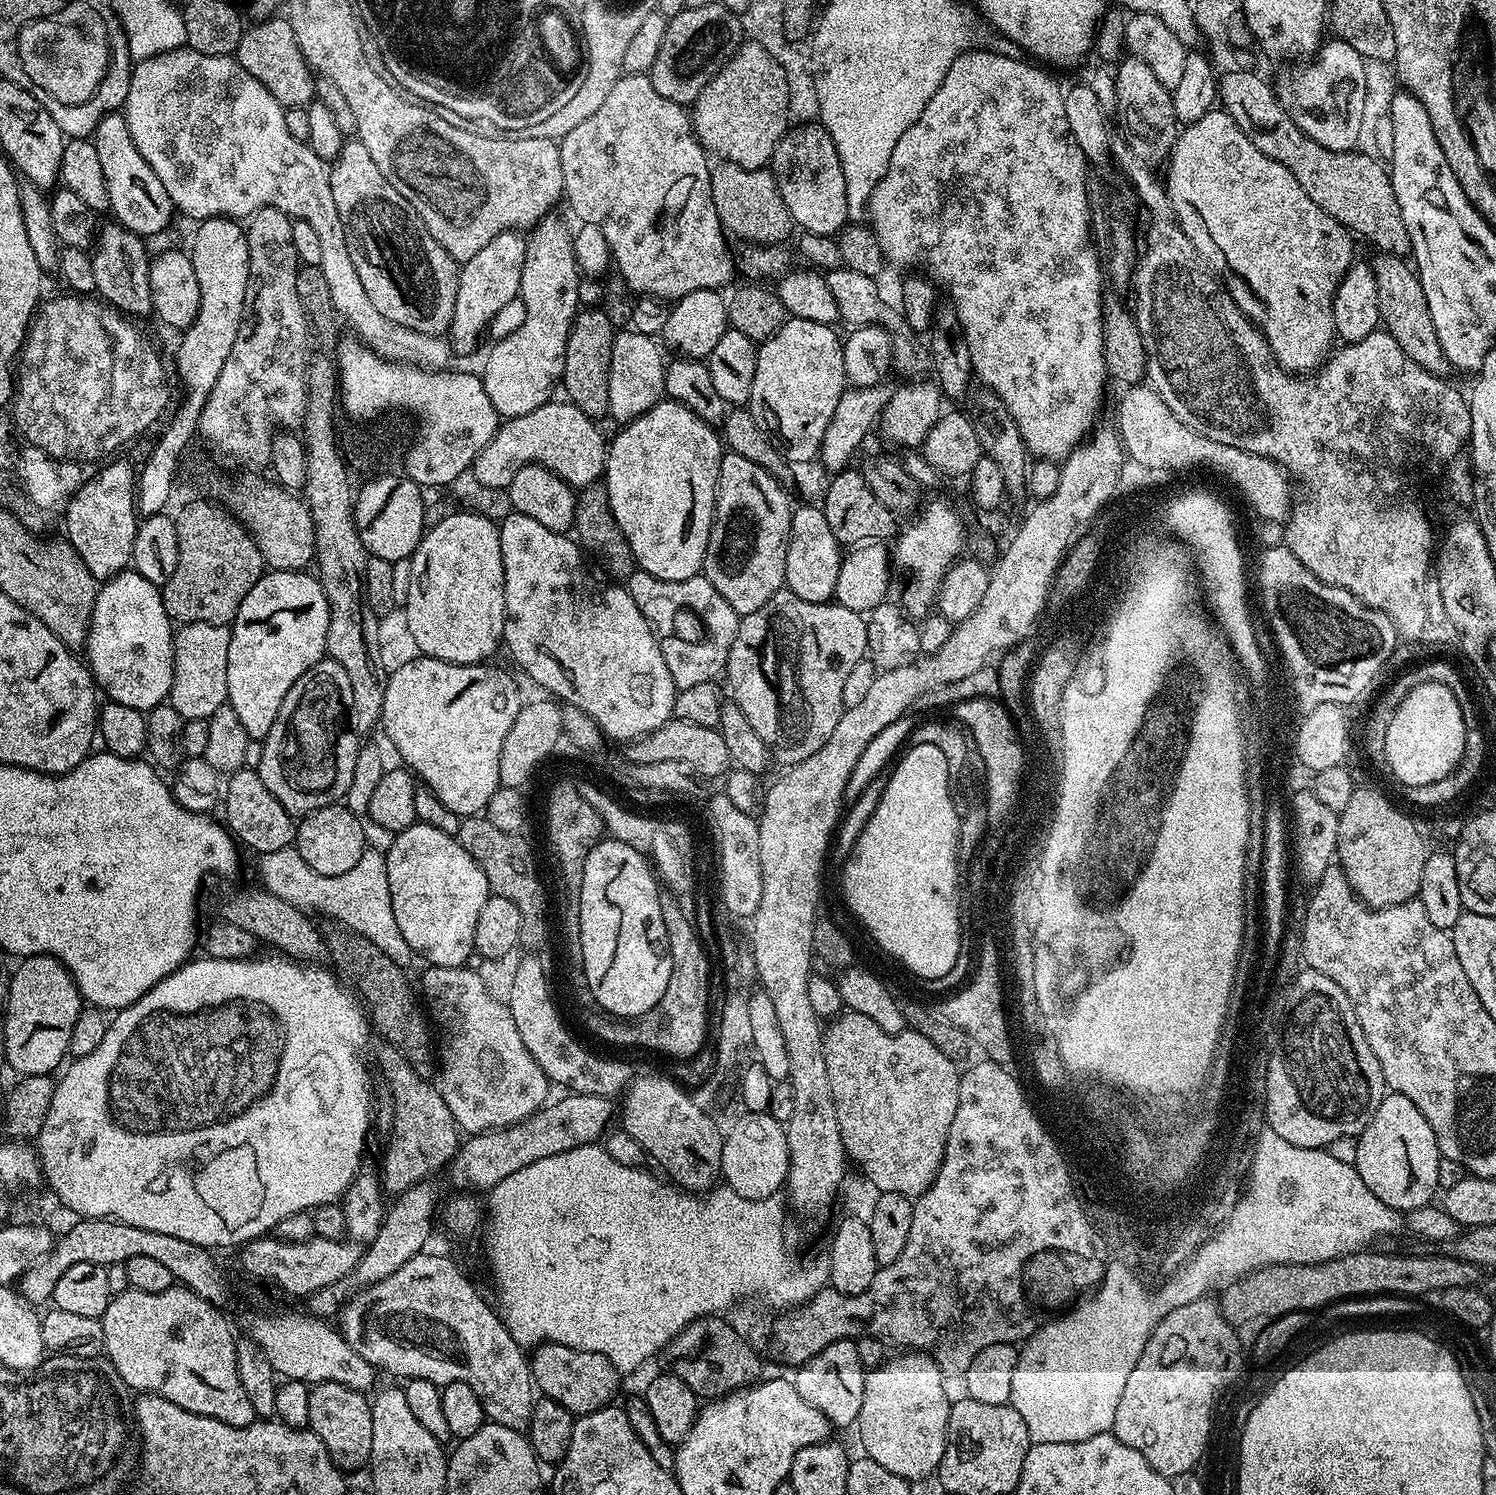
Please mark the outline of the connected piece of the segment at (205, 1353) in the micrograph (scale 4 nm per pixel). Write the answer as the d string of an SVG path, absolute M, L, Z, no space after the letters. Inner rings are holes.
M183 1286L162 1290L162 1294L146 1294L146 1290L128 1288L112 1297L102 1317L106 1359L133 1393L153 1392L174 1402L174 1406L182 1406L182 1410L218 1418L230 1426L249 1428L257 1423L258 1417L254 1406L250 1406L246 1390L242 1390L242 1378L236 1365L237 1337L232 1337L232 1328L220 1312L223 1311L217 1305L198 1298L198 1294Z

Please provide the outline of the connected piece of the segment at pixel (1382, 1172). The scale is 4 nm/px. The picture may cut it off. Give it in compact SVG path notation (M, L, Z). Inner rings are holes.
M1397 1092L1385 1094L1374 1118L1370 1118L1370 1122L1360 1131L1356 1145L1358 1146L1356 1170L1376 1198L1380 1198L1387 1206L1401 1214L1433 1203L1432 1195L1437 1194L1439 1189L1438 1164L1441 1154L1438 1150L1438 1142L1434 1138L1434 1130L1430 1130L1430 1122L1422 1118L1422 1110L1418 1110L1418 1106L1410 1102L1410 1098Z

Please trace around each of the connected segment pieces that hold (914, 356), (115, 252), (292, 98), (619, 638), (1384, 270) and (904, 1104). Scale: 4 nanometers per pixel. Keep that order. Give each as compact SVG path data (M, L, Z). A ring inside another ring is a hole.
M841 267L825 273L825 280L830 290L833 291L834 300L838 305L840 320L848 322L850 326L861 324L877 324L887 329L892 336L892 363L898 370L916 372L912 374L924 374L931 367L931 353L929 349L919 341L921 340L906 322L903 313L895 306L890 306L881 296L878 283L873 277L859 274L849 268Z
M109 222L96 233L90 255L94 266L94 286L101 301L107 302L129 317L152 312L150 294L150 251L143 239L126 230L121 224Z
M264 18L256 25L245 27L242 42L238 42L238 50L234 59L246 70L246 74L254 74L270 94L283 108L302 108L313 103L316 96L317 81L308 67L306 58L298 46L298 38L294 38L294 30L287 18Z
M509 511L508 517L499 521L500 545L502 546L502 570L504 571L504 638L503 643L508 644L508 652L516 659L516 664L522 671L528 672L528 676L540 688L545 688L549 697L563 702L565 705L582 710L598 725L601 733L612 740L639 740L640 737L658 730L666 721L673 719L672 711L676 701L678 691L674 678L670 678L670 670L666 670L666 658L662 658L660 644L656 640L656 635L652 633L652 628L648 625L648 620L634 606L634 598L630 598L627 587L615 588L612 584L599 584L594 577L588 573L588 568L584 565L586 561L585 553L581 545L577 543L571 535L554 530L546 530L546 526L541 526L534 522L534 518L526 518L526 514Z
M1380 254L1376 257L1377 260L1371 261L1371 266L1378 282L1378 302L1383 327L1392 335L1394 342L1398 342L1401 350L1414 362L1418 362L1418 366L1422 366L1433 376L1443 377L1444 371L1449 371L1450 365L1446 354L1442 354L1442 346L1438 346L1434 322L1430 322L1422 286L1415 271L1396 256Z
M847 1010L841 1011L824 1028L824 1057L826 1058L826 1074L830 1077L830 1094L834 1094L834 1110L838 1110L838 1126L842 1134L844 1151L847 1159L857 1164L862 1175L874 1182L881 1192L893 1192L909 1198L915 1198L924 1193L934 1182L940 1169L940 1163L946 1150L946 1138L950 1130L950 1122L954 1122L954 1110L958 1110L958 1090L960 1089L961 1069L956 1069L957 1061L953 1057L942 1054L930 1038L922 1038L922 1034L905 1030L898 1034L886 1034L882 1026L877 1026L866 1014L858 1014Z

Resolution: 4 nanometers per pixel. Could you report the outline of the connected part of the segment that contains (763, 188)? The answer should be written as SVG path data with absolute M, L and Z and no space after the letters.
M727 162L717 165L712 168L712 197L725 229L733 237L736 235L744 240L740 242L783 245L784 239L794 232L794 225L790 210L786 210L786 202L782 202L782 194L776 189L776 179L771 171L767 167L746 170Z

